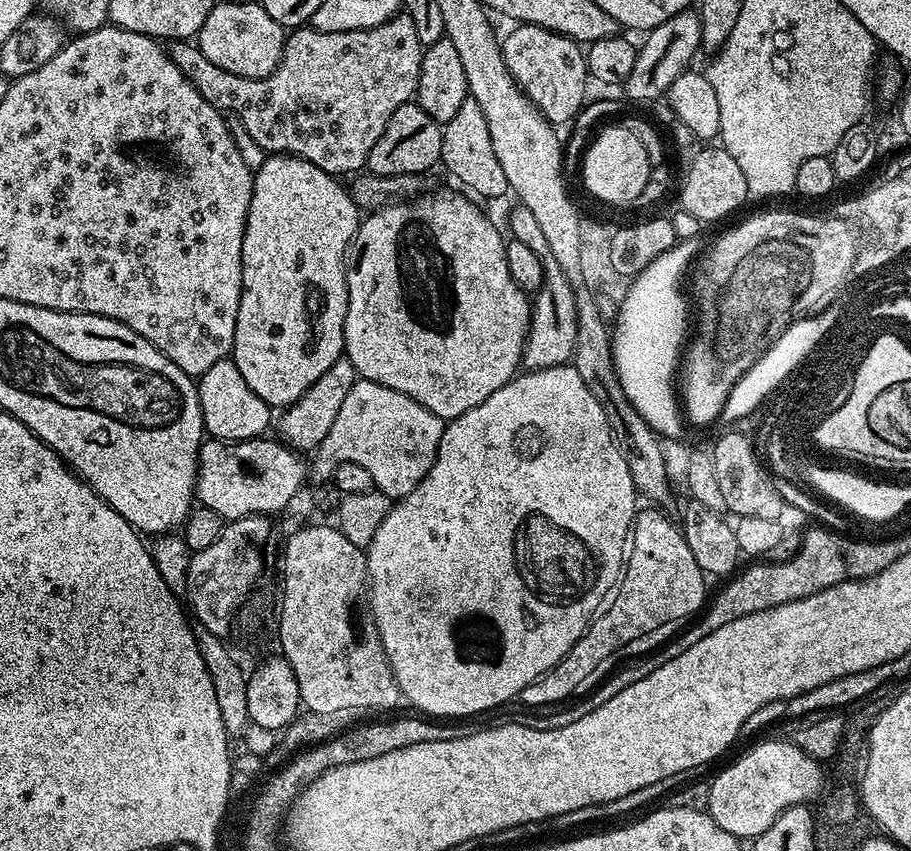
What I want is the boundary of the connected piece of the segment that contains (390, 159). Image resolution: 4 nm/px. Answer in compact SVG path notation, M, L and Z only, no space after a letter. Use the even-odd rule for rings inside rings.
M409 102L398 106L382 130L382 138L374 142L374 150L368 155L367 171L373 176L420 176L440 164L443 127L422 110L422 106Z

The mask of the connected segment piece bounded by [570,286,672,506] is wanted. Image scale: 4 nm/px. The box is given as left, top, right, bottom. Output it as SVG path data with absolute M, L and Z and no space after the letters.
M583 286L576 288L576 313L578 314L578 334L570 363L578 370L582 382L586 382L586 390L590 390L590 394L598 398L602 410L606 410L606 422L610 422L610 430L616 445L623 450L637 493L643 497L645 495L650 499L647 501L655 505L665 506L664 504L672 500L670 492L672 481L668 477L666 459L660 453L661 437L647 424L641 414L638 414L638 410L631 405L625 391L622 390L622 383L619 382L618 371L615 370L612 357L610 324L598 310L589 288Z

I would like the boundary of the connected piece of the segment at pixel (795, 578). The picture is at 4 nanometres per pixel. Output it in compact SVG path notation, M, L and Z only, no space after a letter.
M809 527L803 533L799 551L792 559L776 563L756 562L752 564L753 568L733 575L725 583L729 584L713 600L711 597L710 603L703 609L699 619L695 621L697 624L693 628L686 629L677 640L670 641L661 652L656 652L653 656L648 656L645 660L640 660L637 664L632 664L629 668L614 673L601 688L594 689L589 696L581 695L580 702L570 708L561 707L548 711L520 710L524 712L514 716L515 723L525 724L534 730L558 730L559 727L570 726L571 723L578 722L583 715L598 710L605 702L610 702L610 698L614 698L619 691L626 690L626 686L633 685L641 678L646 678L651 671L658 670L663 663L682 654L682 650L690 650L690 646L694 646L694 642L698 642L698 638L706 638L706 634L718 630L718 626L726 626L726 622L734 622L734 618L746 618L746 614L754 614L758 610L770 609L776 605L796 601L798 598L809 597L810 594L839 584L847 575L843 554L840 550L841 541L822 528L811 528Z

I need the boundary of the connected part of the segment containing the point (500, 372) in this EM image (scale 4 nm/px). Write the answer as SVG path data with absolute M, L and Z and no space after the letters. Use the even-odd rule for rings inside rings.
M432 192L429 196L421 194L410 200L386 204L365 215L352 237L344 274L348 283L344 356L354 366L357 377L401 391L445 422L458 418L458 414L466 414L466 410L474 410L474 406L486 402L486 398L490 398L494 390L511 382L524 359L524 343L528 340L528 327L532 321L532 300L529 293L516 285L514 278L510 278L510 269L506 267L505 237L500 237L500 232L492 225L491 218L478 205L471 204L476 202L467 195L464 196L459 196L456 192Z

